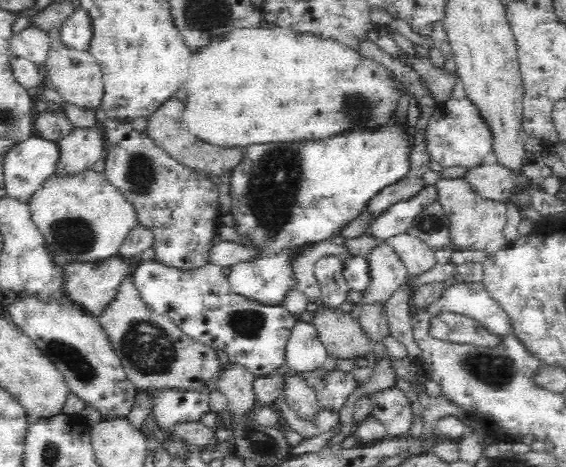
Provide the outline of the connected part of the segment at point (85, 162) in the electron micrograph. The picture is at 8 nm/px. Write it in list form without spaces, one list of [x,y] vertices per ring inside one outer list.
[[[99,126],[89,129],[73,128],[68,136],[57,142],[60,157],[52,174],[69,178],[93,169],[101,159],[103,134]]]

